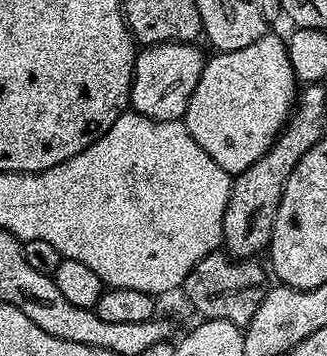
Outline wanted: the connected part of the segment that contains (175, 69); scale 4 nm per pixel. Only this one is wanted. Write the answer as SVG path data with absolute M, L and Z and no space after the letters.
M166 41L160 45L140 48L135 54L130 108L158 121L177 121L183 118L205 64L205 56L197 46L186 41Z

